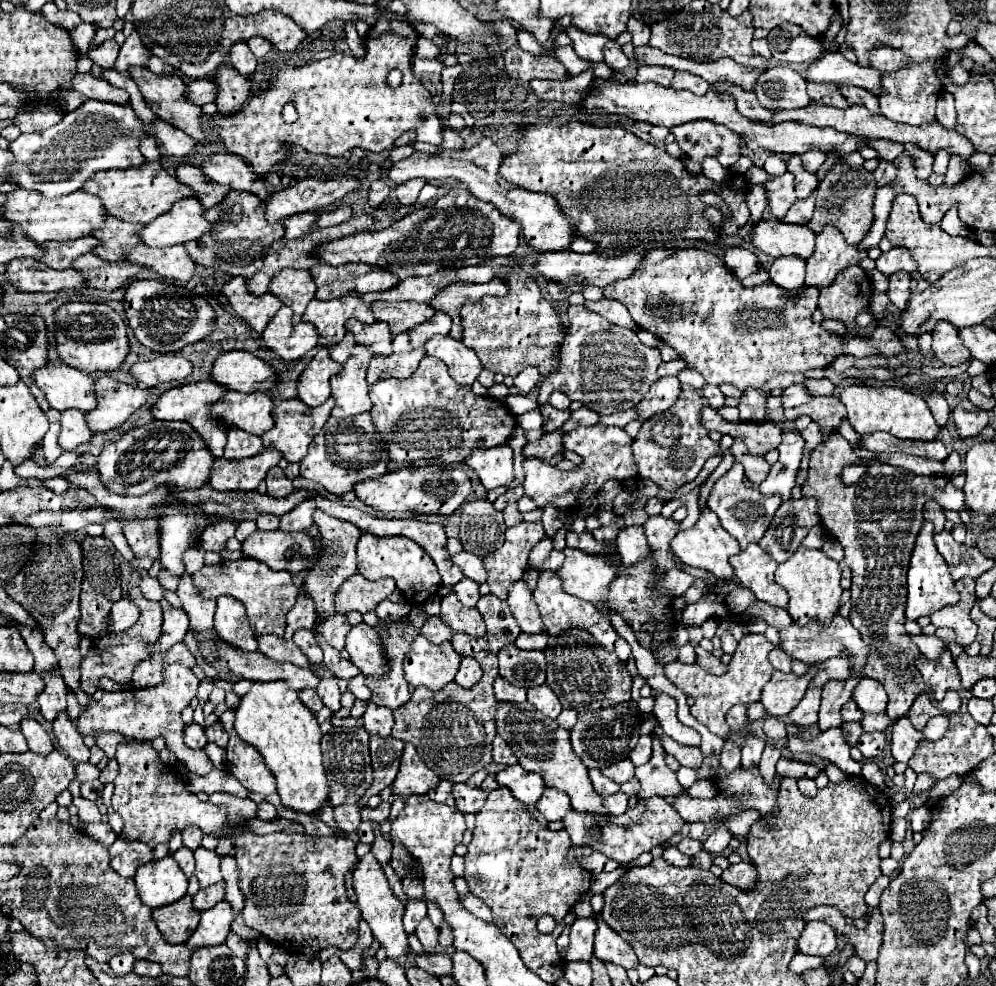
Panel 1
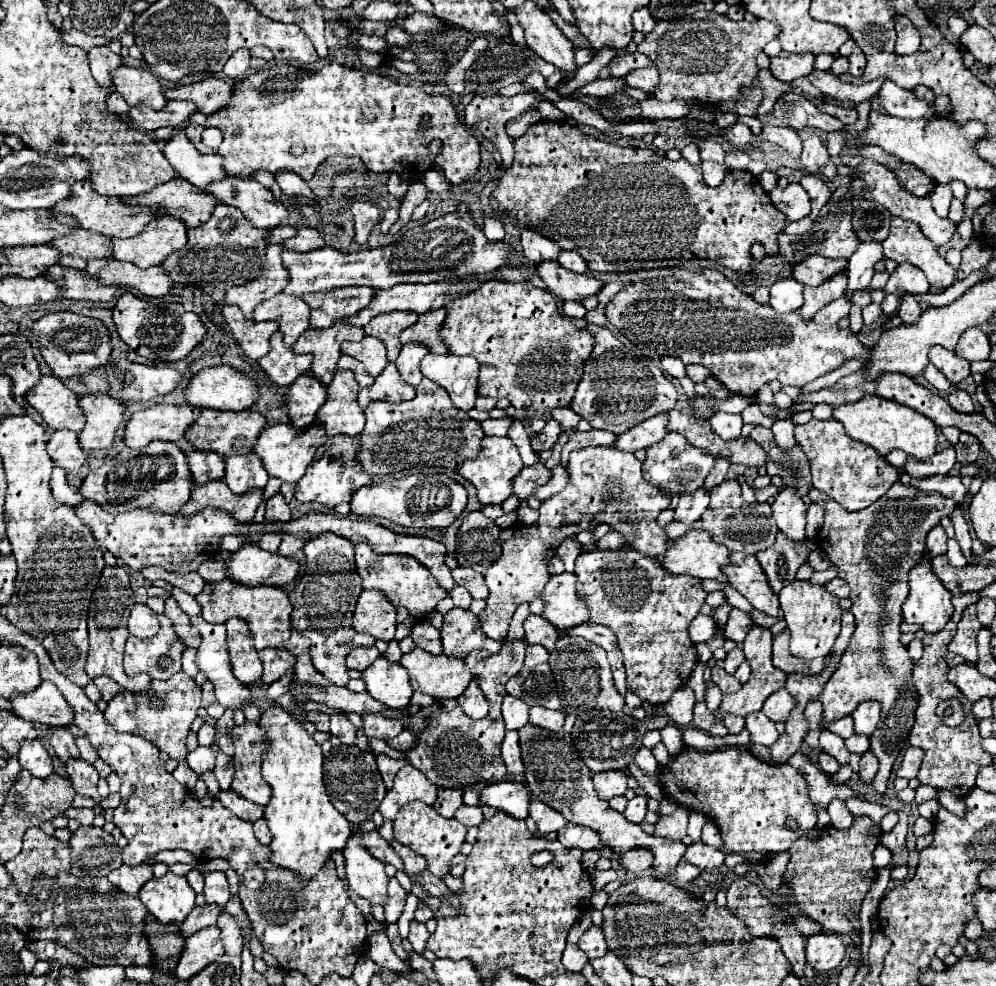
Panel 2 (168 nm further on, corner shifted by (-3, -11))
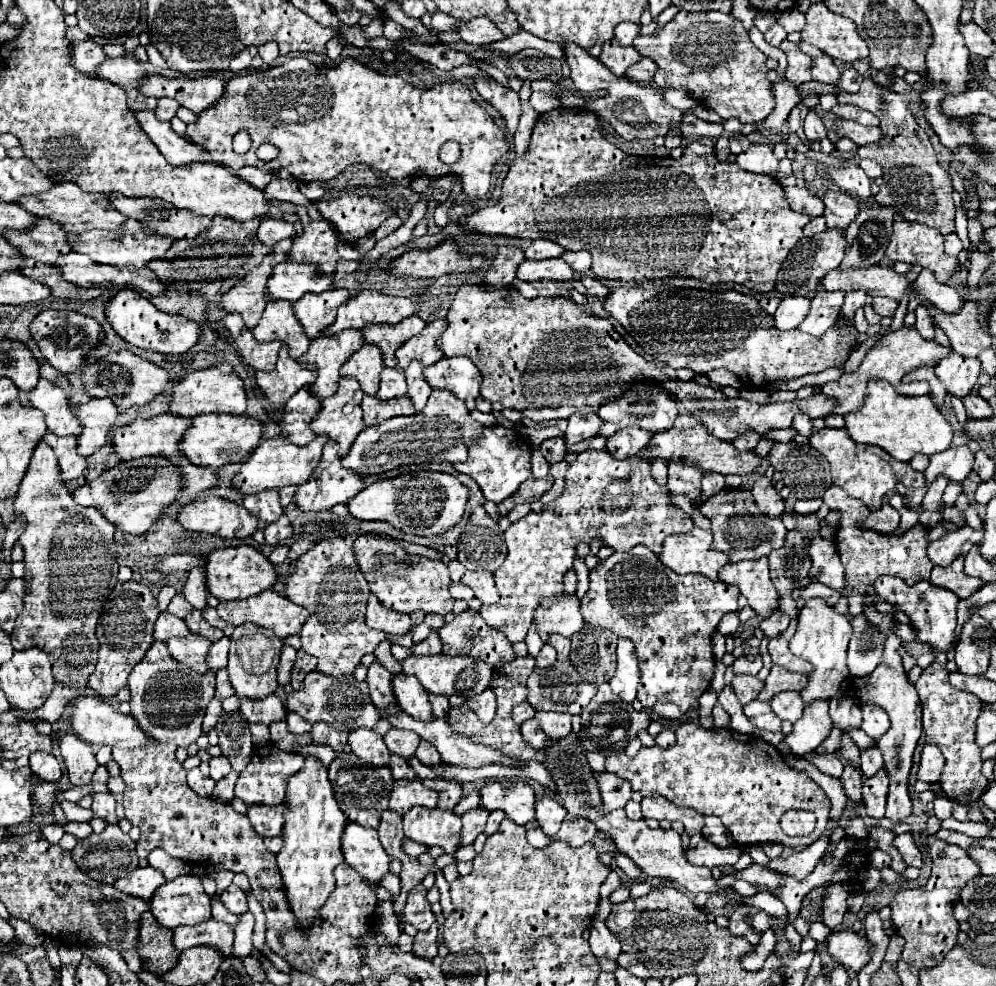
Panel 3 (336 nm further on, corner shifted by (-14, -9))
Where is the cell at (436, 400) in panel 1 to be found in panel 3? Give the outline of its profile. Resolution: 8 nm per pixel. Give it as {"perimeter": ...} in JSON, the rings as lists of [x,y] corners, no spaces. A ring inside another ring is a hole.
{"perimeter":[[[434,389],[422,413],[386,419],[386,423],[380,423],[380,427],[366,427],[356,437],[350,453],[342,459],[342,465],[362,475],[380,475],[410,463],[458,463],[466,459],[466,447],[474,443],[478,435],[482,435],[482,425],[470,417],[470,411],[464,409],[464,403],[450,391]]]}

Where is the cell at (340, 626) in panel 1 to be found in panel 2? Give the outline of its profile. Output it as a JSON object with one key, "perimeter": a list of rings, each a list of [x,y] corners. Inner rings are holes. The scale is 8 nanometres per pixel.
{"perimeter":[[[371,647],[371,649],[353,649],[353,651],[347,655],[347,667],[363,673],[377,657],[379,657],[377,647]]]}

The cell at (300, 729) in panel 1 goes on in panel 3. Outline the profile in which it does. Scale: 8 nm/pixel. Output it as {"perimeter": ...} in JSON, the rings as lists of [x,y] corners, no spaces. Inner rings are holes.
{"perimeter":[[[306,757],[304,759],[304,769],[290,775],[288,779],[288,789],[286,789],[286,799],[282,803],[286,807],[284,811],[284,827],[282,827],[282,839],[284,839],[284,847],[282,851],[276,855],[278,861],[278,869],[282,873],[282,881],[284,881],[284,889],[290,901],[292,911],[296,913],[296,919],[300,925],[310,925],[316,917],[318,917],[318,909],[324,905],[324,901],[328,899],[328,895],[334,891],[334,867],[340,865],[344,861],[342,855],[342,831],[346,831],[346,815],[344,811],[338,807],[336,799],[334,799],[334,791],[328,779],[328,769],[316,759],[316,757]]]}

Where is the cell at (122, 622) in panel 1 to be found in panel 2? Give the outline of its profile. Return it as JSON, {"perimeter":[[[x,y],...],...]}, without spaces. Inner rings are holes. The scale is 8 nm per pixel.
{"perimeter":[[[137,603],[129,617],[129,633],[139,639],[147,639],[153,637],[157,631],[159,631],[157,615],[147,605]]]}

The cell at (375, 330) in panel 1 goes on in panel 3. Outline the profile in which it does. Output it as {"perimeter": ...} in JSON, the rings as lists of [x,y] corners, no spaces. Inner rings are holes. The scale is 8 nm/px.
{"perimeter":[[[364,343],[364,347],[358,349],[354,355],[350,355],[350,359],[344,363],[340,375],[358,379],[364,393],[376,395],[382,369],[384,369],[382,351],[378,351],[378,347],[374,345]]]}

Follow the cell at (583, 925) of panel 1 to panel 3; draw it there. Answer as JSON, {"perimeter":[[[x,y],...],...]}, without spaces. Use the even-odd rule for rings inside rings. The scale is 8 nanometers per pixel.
{"perimeter":[[[594,921],[590,925],[590,949],[596,957],[608,957],[614,959],[620,955],[620,943],[614,937],[614,933],[606,927],[602,921]]]}

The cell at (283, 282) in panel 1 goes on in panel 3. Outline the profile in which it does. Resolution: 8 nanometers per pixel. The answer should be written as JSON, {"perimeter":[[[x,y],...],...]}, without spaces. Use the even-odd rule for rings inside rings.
{"perimeter":[[[270,301],[262,313],[260,323],[252,329],[256,341],[282,341],[290,347],[290,357],[298,359],[306,353],[310,339],[302,331],[298,319],[294,319],[294,303]]]}

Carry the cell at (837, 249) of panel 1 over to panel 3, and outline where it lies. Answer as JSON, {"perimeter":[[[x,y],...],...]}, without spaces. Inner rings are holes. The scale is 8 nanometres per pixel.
{"perimeter":[[[824,289],[814,291],[810,313],[800,323],[798,329],[804,333],[810,333],[814,337],[822,337],[826,333],[826,329],[838,319],[838,311],[842,307],[844,295],[846,295],[844,291],[834,291],[834,293],[828,293]]]}

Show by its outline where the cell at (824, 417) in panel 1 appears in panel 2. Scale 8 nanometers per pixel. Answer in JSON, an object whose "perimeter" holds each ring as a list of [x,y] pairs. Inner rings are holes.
{"perimeter":[[[811,419],[805,425],[797,425],[795,439],[797,445],[801,445],[801,449],[809,457],[813,487],[827,493],[833,501],[843,505],[847,511],[861,511],[869,507],[873,501],[883,497],[887,489],[893,483],[897,483],[905,473],[903,469],[893,467],[875,449],[871,453],[869,445],[847,437],[843,425],[839,425],[839,421],[835,419],[829,421]]]}

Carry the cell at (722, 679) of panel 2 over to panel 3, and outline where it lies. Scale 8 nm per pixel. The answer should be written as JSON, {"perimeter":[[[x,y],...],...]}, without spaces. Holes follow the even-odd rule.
{"perimeter":[[[734,675],[734,679],[732,679],[732,689],[734,689],[734,693],[742,705],[756,699],[756,695],[762,691],[762,687],[764,687],[764,683],[758,681],[758,677]]]}

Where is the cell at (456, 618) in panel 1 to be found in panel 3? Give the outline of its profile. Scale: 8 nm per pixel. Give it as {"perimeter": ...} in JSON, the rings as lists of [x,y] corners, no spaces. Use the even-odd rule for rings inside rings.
{"perimeter":[[[464,611],[460,615],[454,617],[454,621],[444,623],[440,629],[440,639],[442,639],[442,649],[446,655],[474,655],[482,661],[486,661],[492,669],[498,667],[500,663],[508,663],[514,661],[514,651],[512,651],[512,643],[496,629],[492,629],[490,625],[486,625],[486,621],[482,619],[482,615],[478,615],[478,611]]]}

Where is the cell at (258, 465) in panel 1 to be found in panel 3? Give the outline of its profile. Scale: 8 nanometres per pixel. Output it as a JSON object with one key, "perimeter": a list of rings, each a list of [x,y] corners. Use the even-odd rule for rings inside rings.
{"perimeter":[[[198,497],[182,507],[178,521],[186,531],[212,533],[218,537],[250,537],[258,529],[258,519],[242,505],[222,497]]]}

